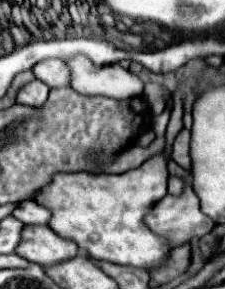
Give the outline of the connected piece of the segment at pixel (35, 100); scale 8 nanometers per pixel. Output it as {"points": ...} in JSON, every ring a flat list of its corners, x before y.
{"points":[[31,81,27,83,19,93,17,93,17,101,23,103,23,105,31,105,31,107,41,107,45,101,47,101,47,95,49,95,49,87,43,85,41,81]]}

